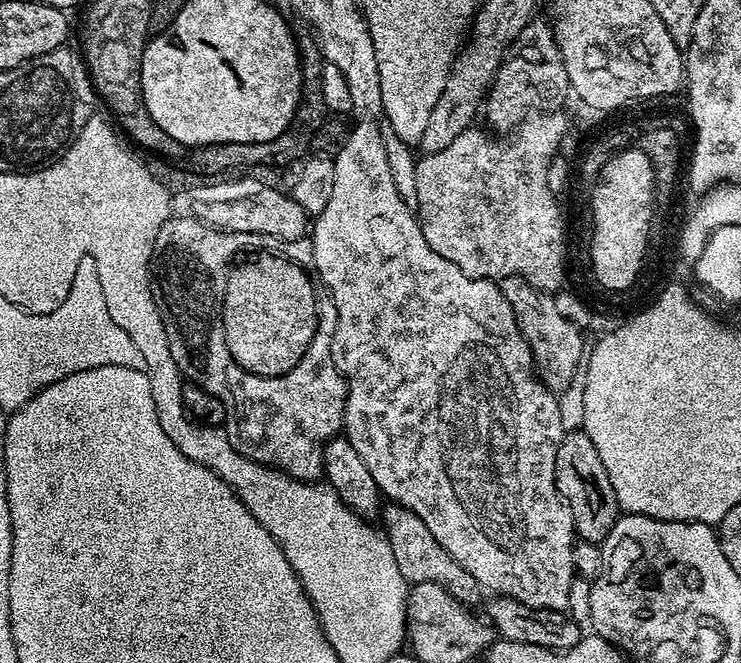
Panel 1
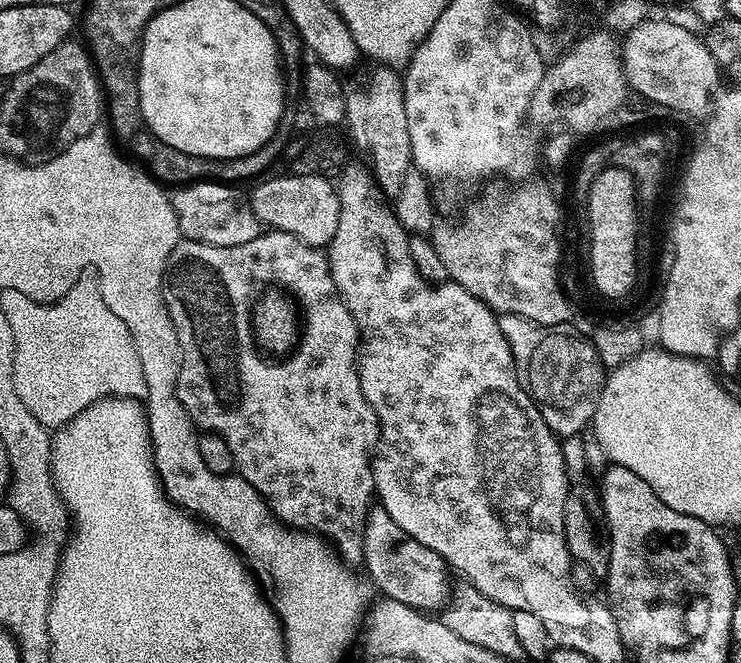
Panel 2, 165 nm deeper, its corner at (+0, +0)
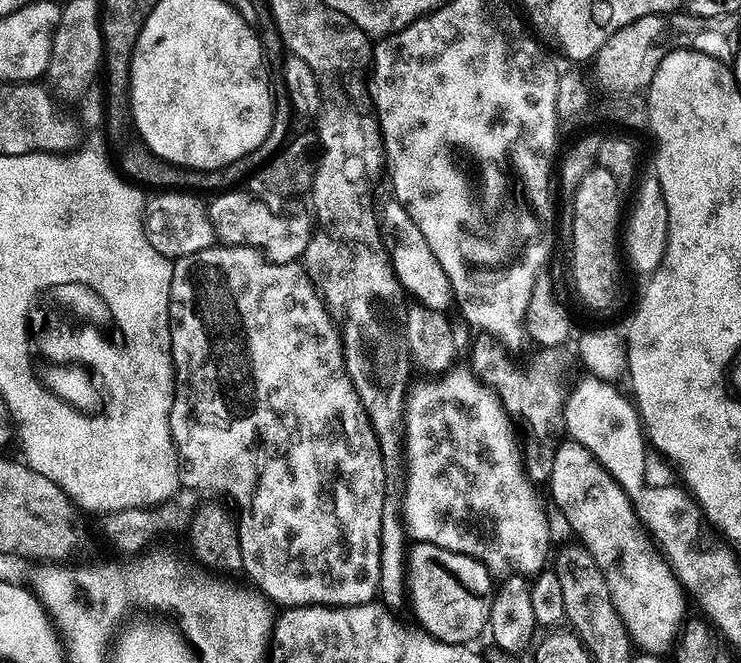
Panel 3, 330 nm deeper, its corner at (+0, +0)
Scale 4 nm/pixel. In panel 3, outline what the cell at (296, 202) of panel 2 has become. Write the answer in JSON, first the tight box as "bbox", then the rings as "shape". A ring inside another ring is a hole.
{"bbox":[208,190,314,264],"shape":[[[225,190],[211,198],[208,214],[221,245],[259,248],[268,259],[291,264],[303,257],[312,240],[314,220],[311,215],[283,216],[268,205],[271,203],[267,199],[247,190]]]}

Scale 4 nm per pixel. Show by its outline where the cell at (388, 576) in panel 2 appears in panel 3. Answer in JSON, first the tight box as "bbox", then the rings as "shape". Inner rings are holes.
{"bbox":[406,543,494,645],"shape":[[[413,543],[406,552],[406,596],[420,619],[419,627],[435,640],[471,645],[472,639],[489,627],[494,595],[491,575],[488,565],[466,554],[433,544]]]}

